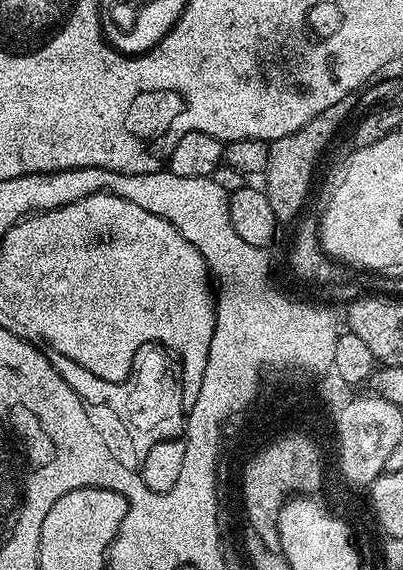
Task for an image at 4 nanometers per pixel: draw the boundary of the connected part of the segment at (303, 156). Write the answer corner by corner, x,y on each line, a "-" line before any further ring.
355,96
338,99
334,107
326,107
322,115
314,115
310,123
282,135
282,139
271,142
268,147
268,162
262,174
262,188
266,199
270,199
270,208
274,210
277,222
295,222
305,212
304,204
308,201
308,192
312,189
312,176
316,173
316,164
324,153
324,148
336,137
340,124
352,113
356,105

